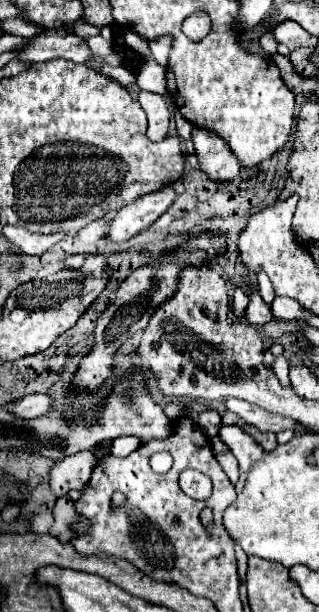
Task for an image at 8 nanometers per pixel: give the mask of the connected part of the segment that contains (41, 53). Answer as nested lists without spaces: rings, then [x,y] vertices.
[[[64,27],[36,35],[26,43],[26,47],[18,49],[18,57],[32,63],[44,63],[50,59],[68,59],[72,63],[84,63],[90,55],[92,53],[86,45],[86,39],[76,37]]]

